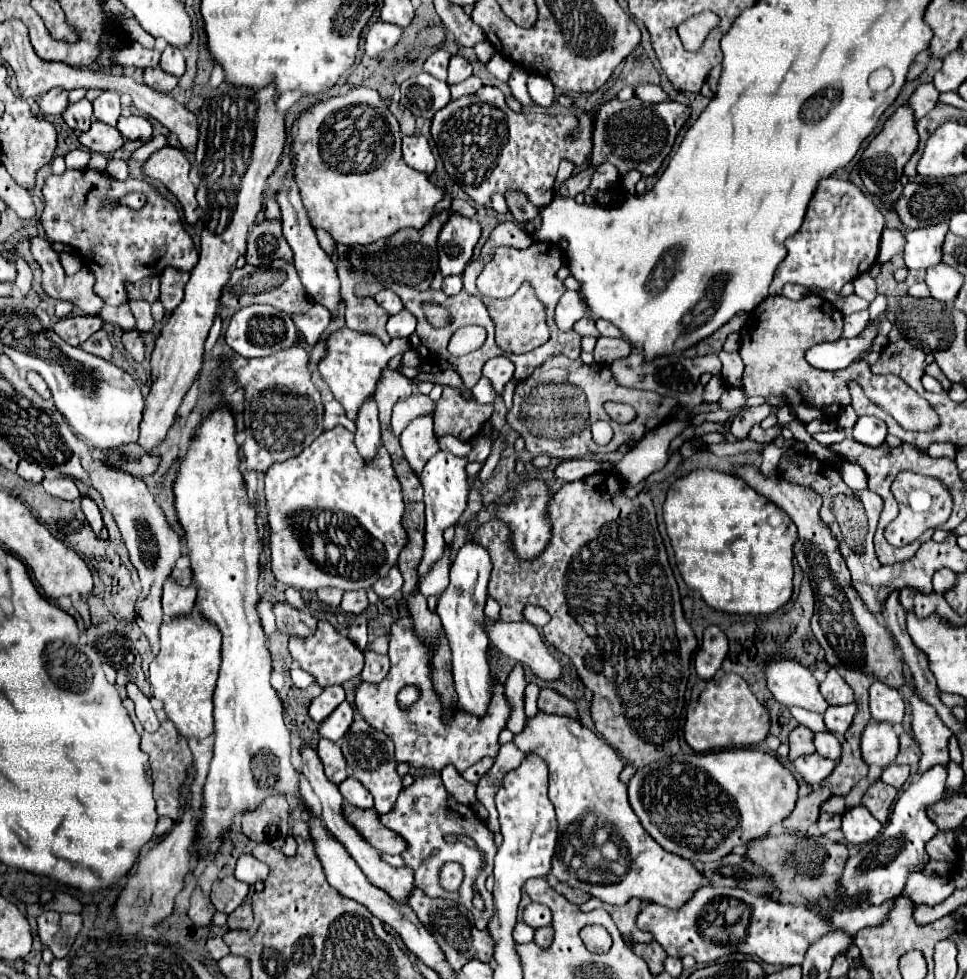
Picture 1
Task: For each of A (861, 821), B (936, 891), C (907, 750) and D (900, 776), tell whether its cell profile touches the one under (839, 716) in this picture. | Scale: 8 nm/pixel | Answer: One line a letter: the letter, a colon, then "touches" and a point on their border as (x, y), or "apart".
A: apart
B: apart
C: apart
D: apart

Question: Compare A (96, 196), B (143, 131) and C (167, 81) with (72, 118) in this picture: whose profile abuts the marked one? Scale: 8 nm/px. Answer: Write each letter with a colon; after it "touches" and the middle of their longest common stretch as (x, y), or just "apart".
A: apart
B: apart
C: apart

